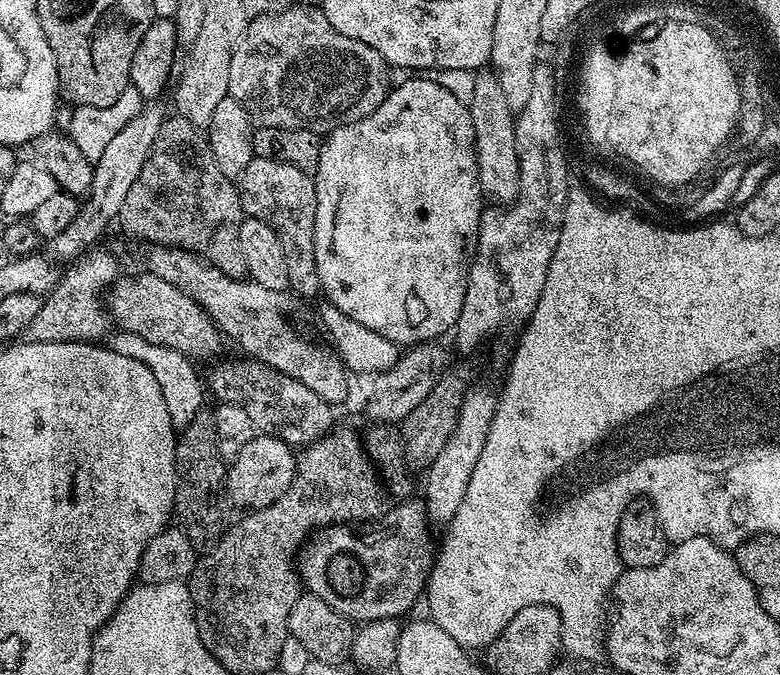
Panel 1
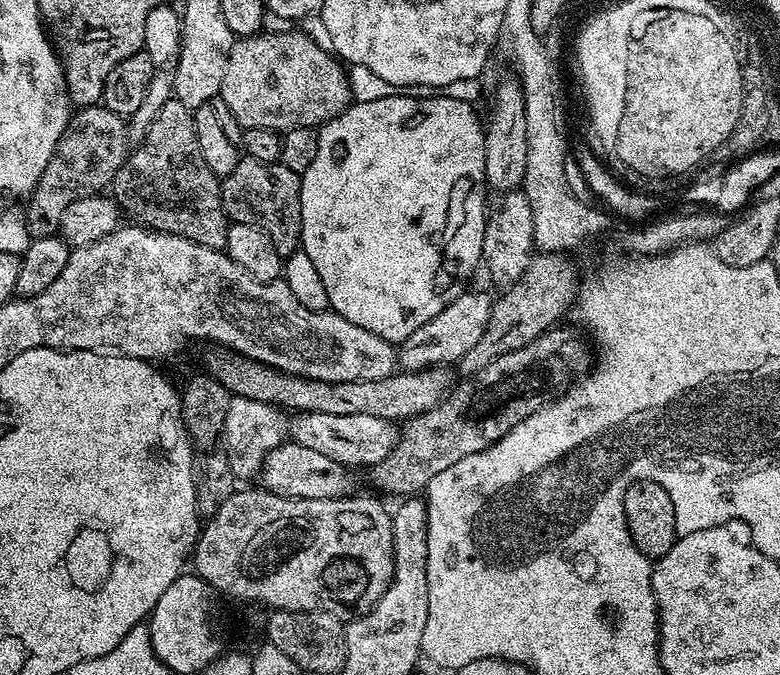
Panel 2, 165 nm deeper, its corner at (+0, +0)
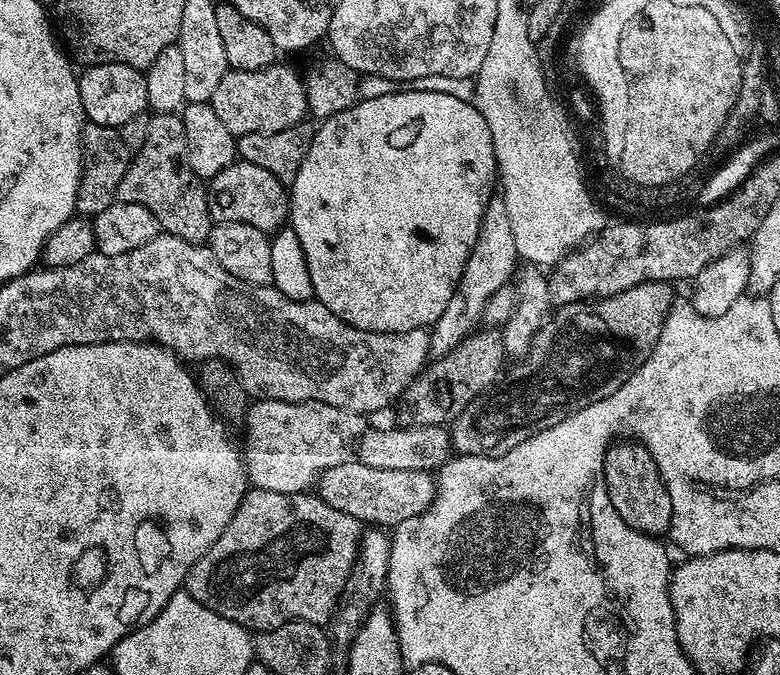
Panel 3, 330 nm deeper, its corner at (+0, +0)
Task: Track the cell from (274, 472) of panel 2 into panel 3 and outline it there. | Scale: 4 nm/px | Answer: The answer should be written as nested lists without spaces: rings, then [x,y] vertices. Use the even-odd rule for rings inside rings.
[[[349,458],[320,475],[316,492],[334,510],[350,515],[361,524],[391,530],[406,522],[406,518],[418,518],[418,514],[432,505],[436,497],[436,476],[422,470],[380,470],[366,466],[358,458]]]

